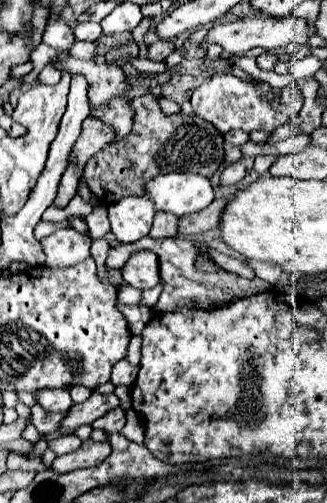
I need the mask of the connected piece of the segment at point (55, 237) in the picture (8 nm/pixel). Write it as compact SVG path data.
M70 227L58 229L40 241L48 267L78 265L90 257L91 244L92 239L88 235L81 234Z

